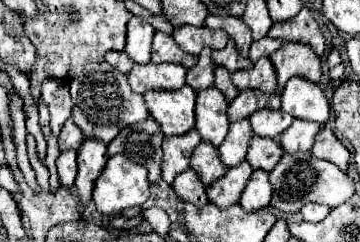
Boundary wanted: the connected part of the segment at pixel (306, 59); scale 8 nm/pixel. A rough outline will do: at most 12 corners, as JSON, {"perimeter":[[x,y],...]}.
{"perimeter":[[287,41],[271,55],[279,91],[295,75],[321,79],[309,43]]}

